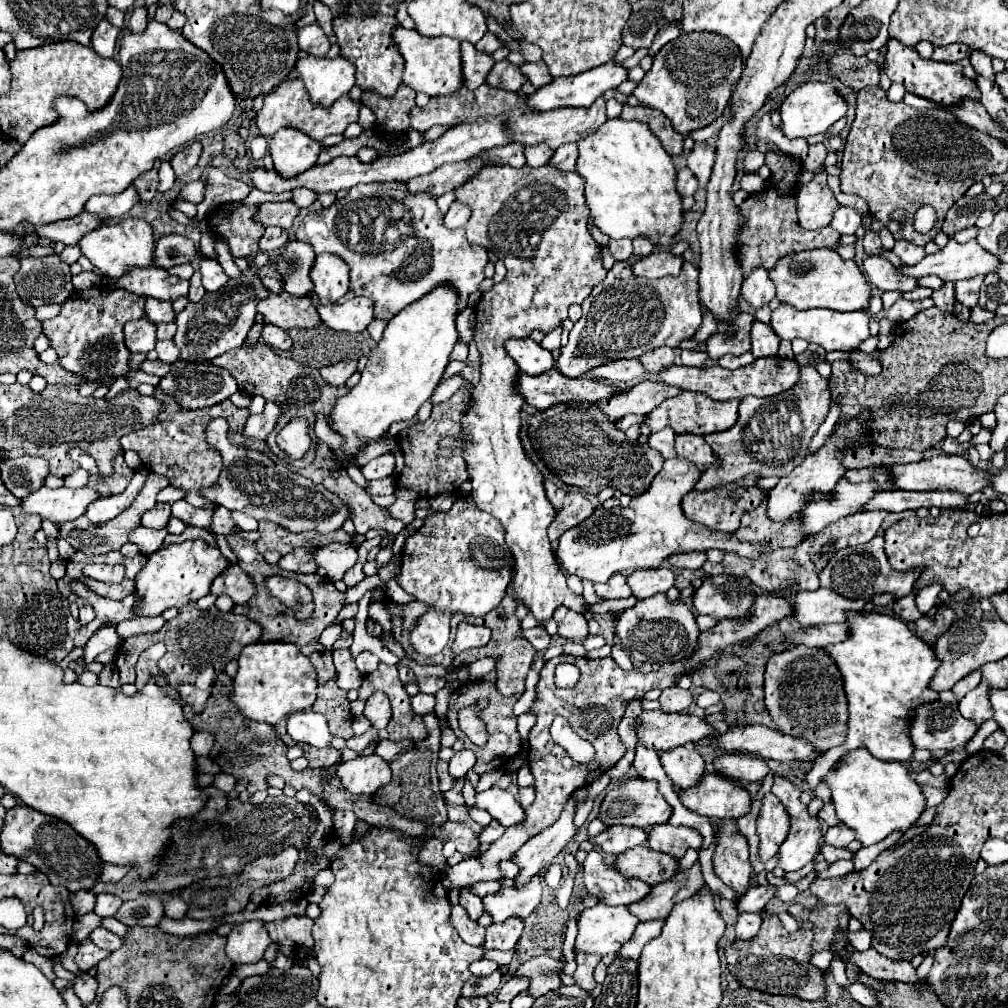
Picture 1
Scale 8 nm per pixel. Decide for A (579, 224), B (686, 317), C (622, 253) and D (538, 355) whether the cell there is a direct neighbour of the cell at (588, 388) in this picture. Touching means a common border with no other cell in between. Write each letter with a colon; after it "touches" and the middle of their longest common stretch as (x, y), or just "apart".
A: touches (519, 390)
B: touches (566, 375)
C: apart
D: touches (538, 373)

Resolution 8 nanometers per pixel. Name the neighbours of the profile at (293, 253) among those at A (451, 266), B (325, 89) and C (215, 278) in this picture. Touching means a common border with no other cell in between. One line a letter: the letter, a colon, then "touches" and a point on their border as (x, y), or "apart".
A: touches (309, 245)
B: apart
C: apart

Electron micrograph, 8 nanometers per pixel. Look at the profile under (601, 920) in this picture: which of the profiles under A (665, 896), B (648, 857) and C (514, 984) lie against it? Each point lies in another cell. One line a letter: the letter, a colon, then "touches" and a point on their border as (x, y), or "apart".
A: touches (632, 913)
B: apart
C: apart

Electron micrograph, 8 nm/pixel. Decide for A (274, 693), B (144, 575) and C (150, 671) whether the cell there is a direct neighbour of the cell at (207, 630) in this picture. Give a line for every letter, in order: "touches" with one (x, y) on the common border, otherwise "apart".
A: touches (245, 646)
B: touches (186, 603)
C: touches (159, 658)

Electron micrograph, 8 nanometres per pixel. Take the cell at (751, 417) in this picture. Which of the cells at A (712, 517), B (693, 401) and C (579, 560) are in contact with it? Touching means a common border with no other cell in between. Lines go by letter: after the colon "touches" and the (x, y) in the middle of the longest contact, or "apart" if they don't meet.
A: touches (728, 483)
B: touches (728, 427)
C: touches (696, 481)

